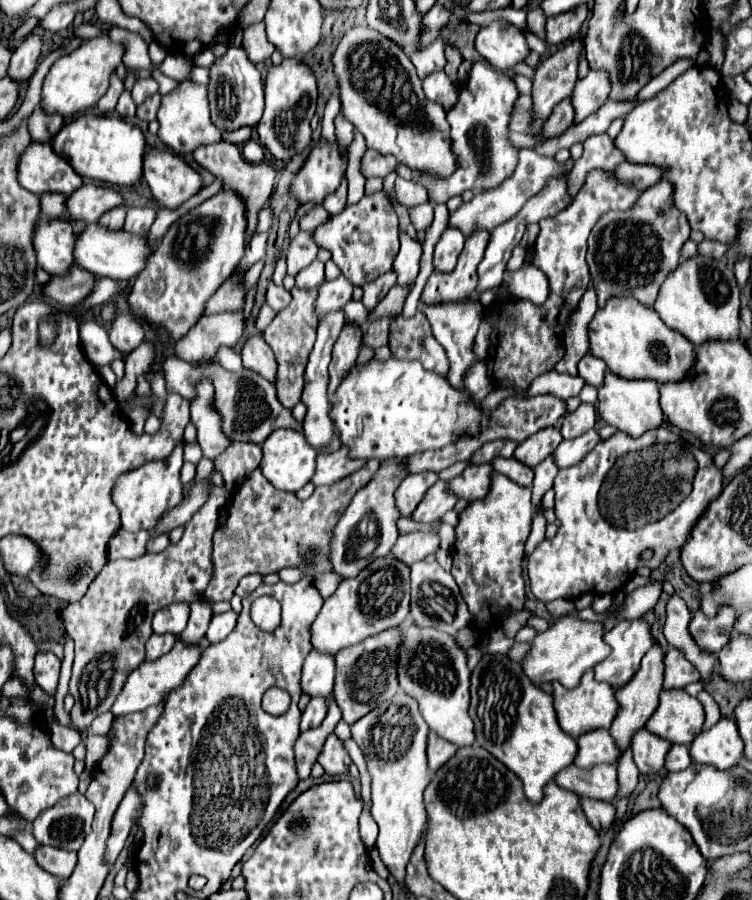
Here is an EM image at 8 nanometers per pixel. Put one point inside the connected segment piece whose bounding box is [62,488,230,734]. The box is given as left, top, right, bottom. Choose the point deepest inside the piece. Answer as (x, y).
(109, 625)

